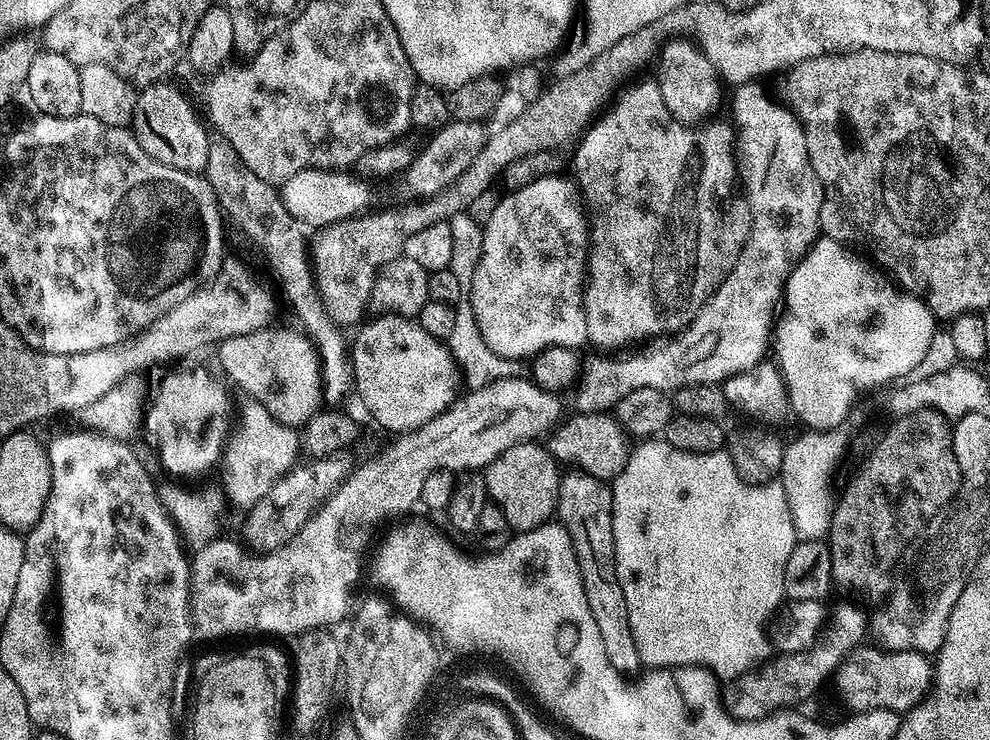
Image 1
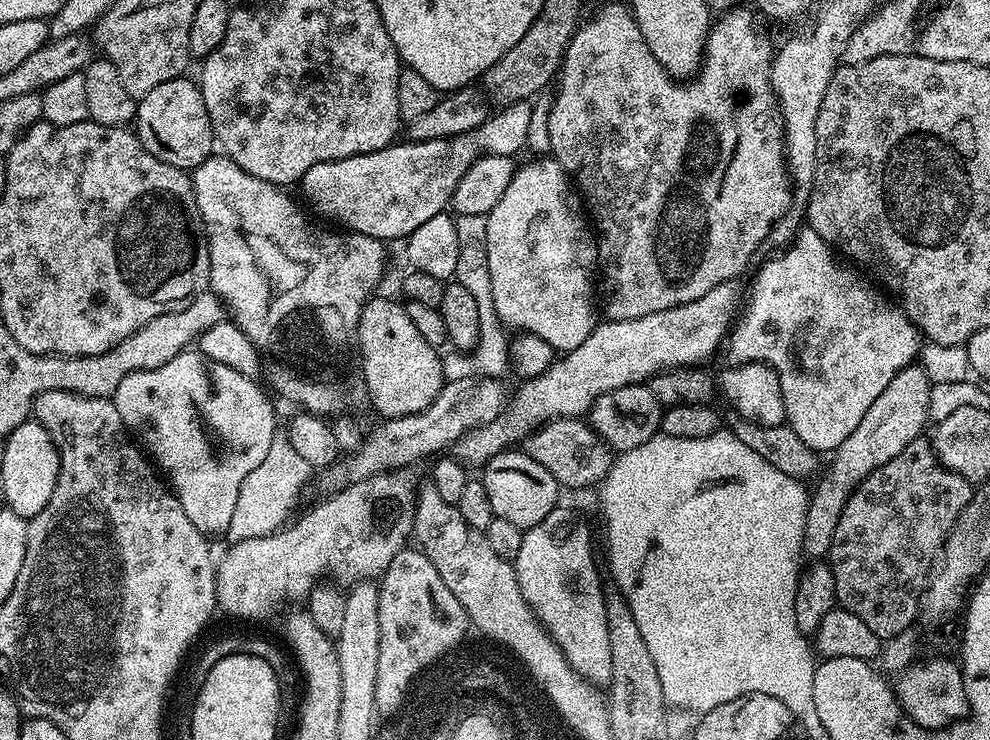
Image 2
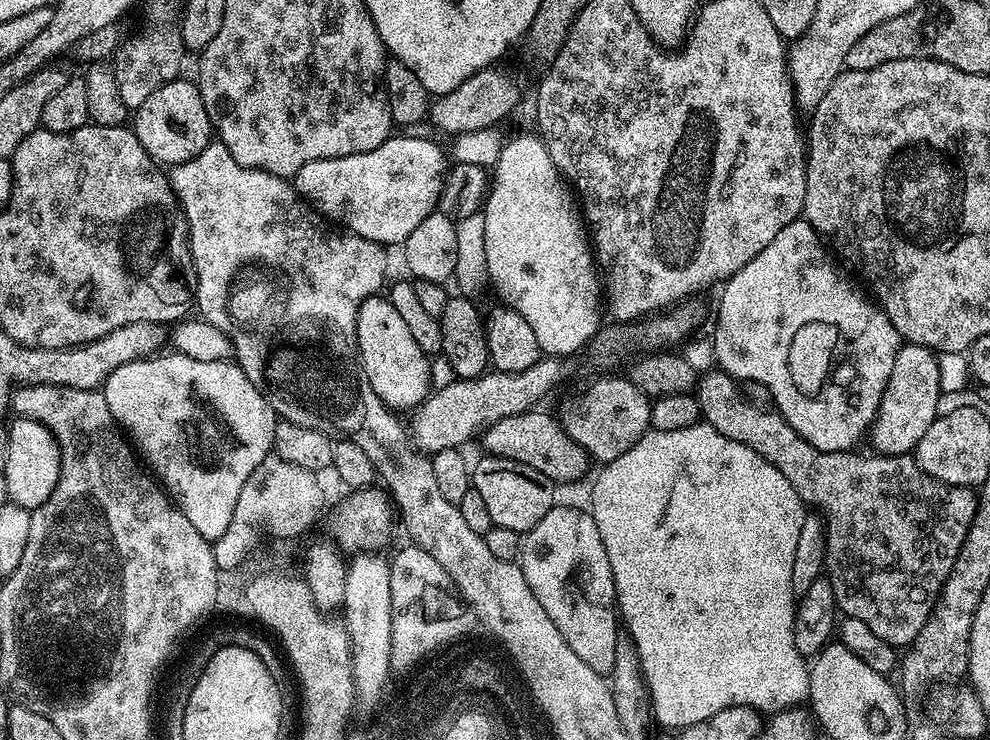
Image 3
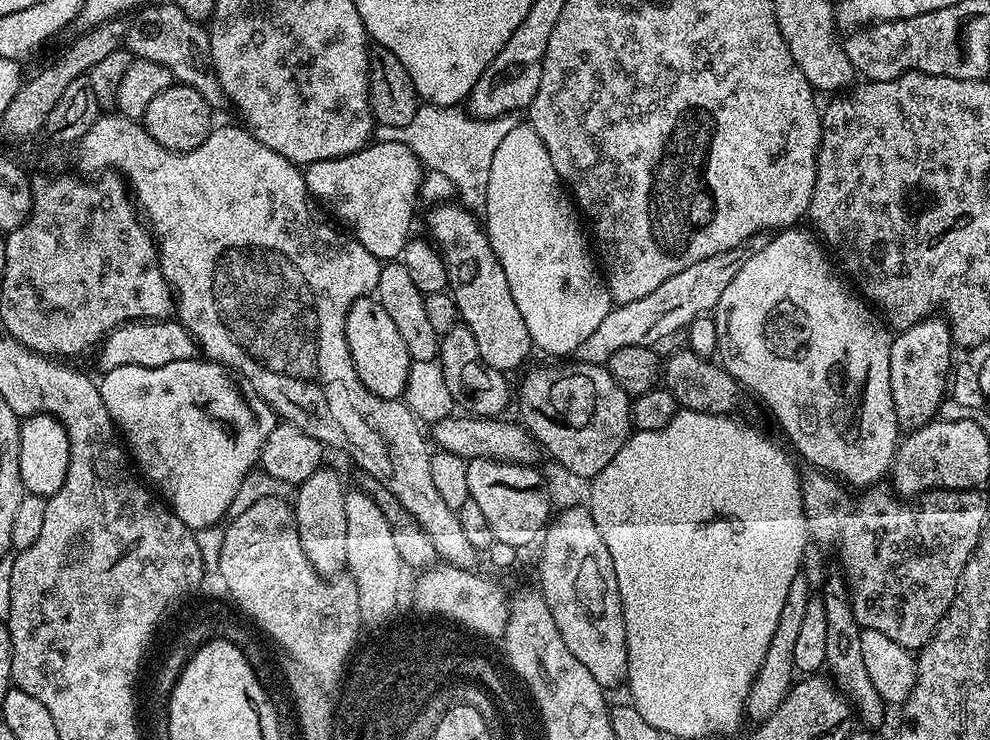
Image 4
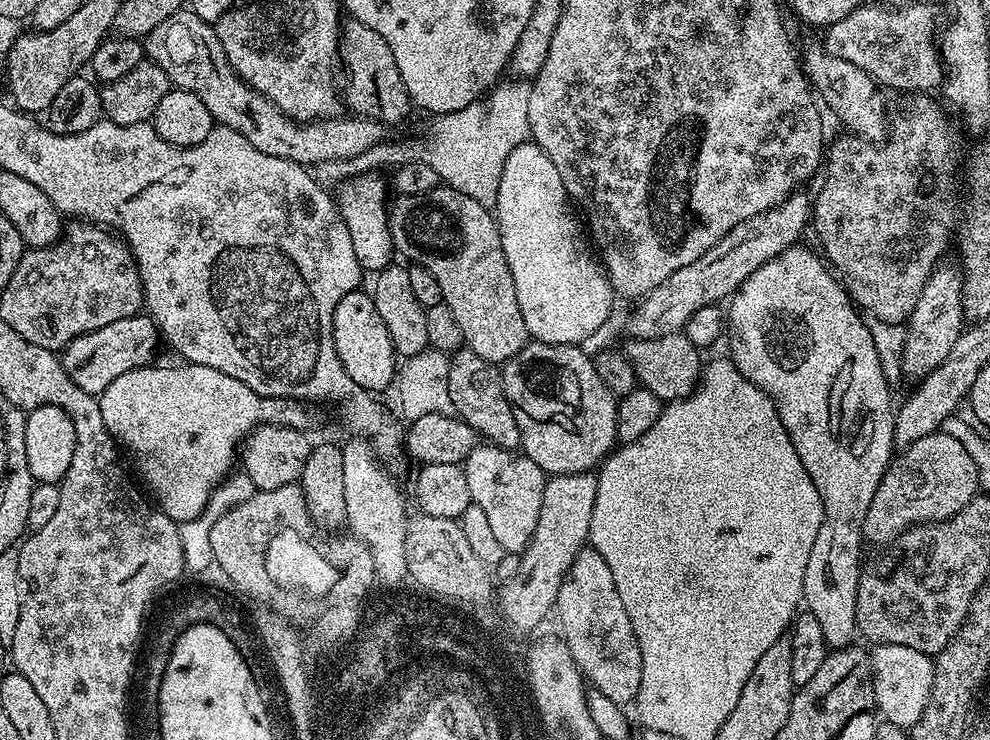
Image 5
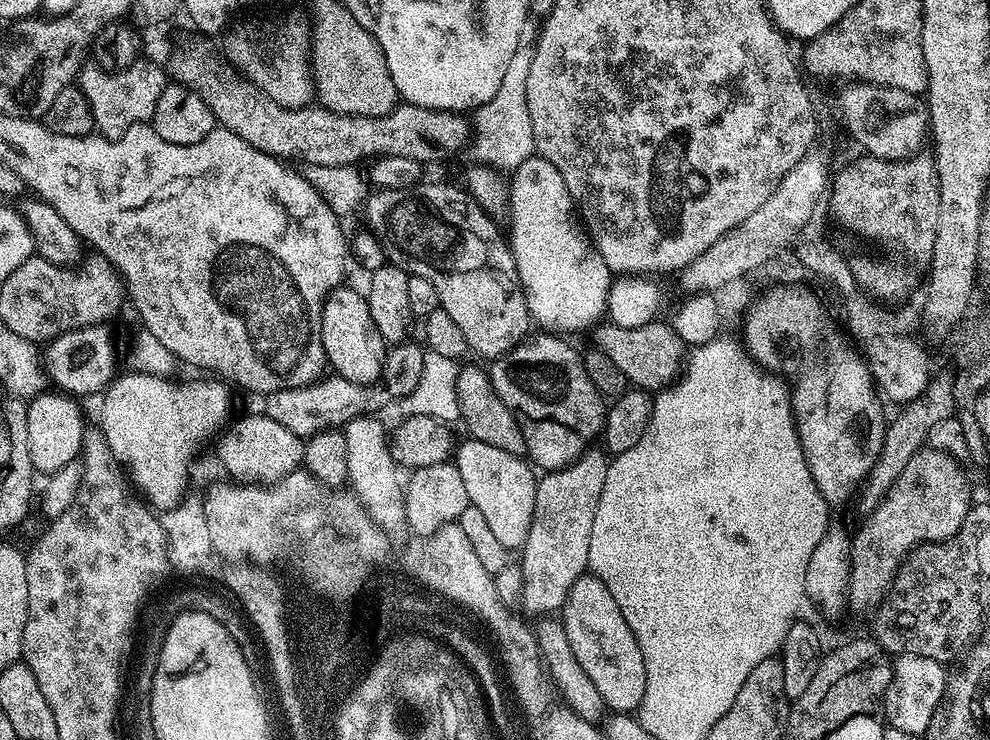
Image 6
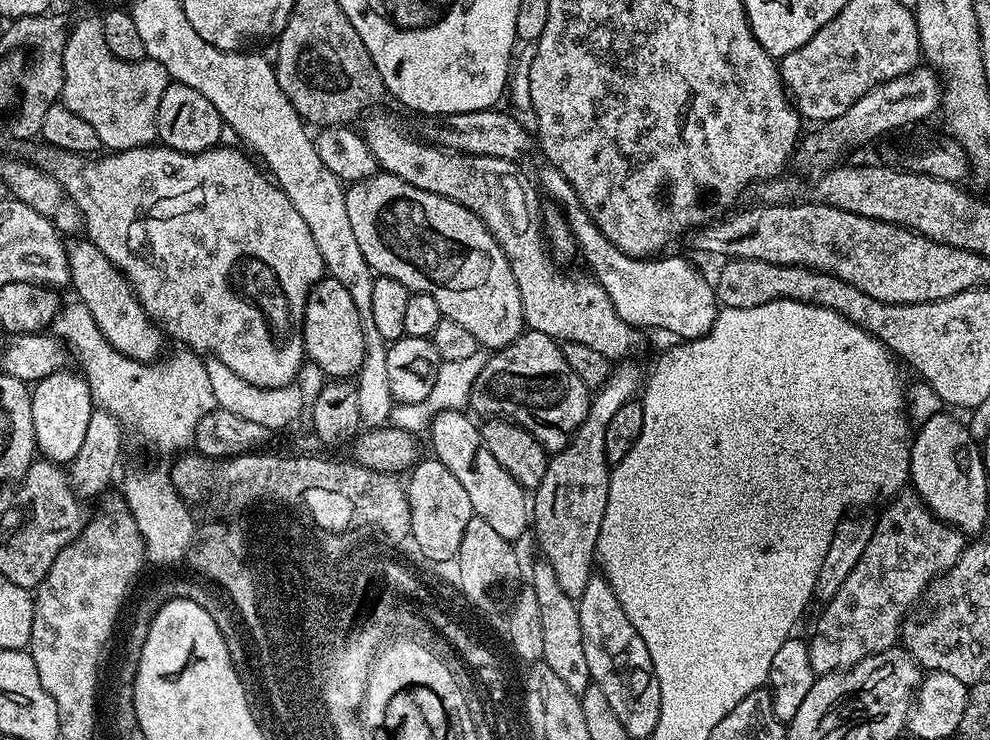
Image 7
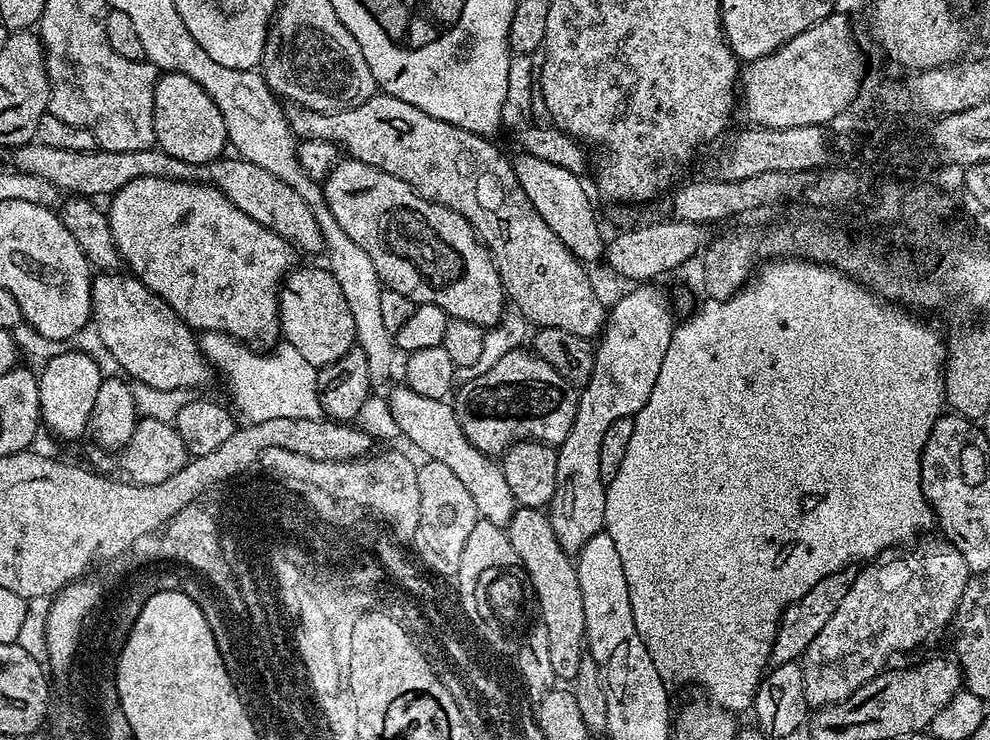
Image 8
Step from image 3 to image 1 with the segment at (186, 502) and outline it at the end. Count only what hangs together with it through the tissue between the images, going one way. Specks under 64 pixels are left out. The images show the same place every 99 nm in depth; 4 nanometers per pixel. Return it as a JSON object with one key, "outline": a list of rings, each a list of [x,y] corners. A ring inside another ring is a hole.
{"outline":[[[184,368],[170,373],[161,382],[152,405],[149,408],[147,405],[143,413],[143,431],[152,435],[160,464],[172,476],[200,476],[221,463],[234,425],[229,385],[216,376],[204,368]]]}

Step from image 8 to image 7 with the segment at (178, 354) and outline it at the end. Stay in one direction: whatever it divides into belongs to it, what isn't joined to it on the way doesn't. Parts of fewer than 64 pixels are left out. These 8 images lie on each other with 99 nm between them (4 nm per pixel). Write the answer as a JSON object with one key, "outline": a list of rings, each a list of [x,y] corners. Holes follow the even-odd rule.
{"outline":[[[72,238],[66,244],[68,250],[68,269],[72,275],[71,287],[76,287],[75,299],[86,304],[98,324],[98,330],[105,335],[114,347],[126,356],[143,362],[152,362],[161,355],[166,337],[157,324],[146,314],[144,307],[138,302],[134,290],[128,284],[114,262],[94,246],[87,238]]]}

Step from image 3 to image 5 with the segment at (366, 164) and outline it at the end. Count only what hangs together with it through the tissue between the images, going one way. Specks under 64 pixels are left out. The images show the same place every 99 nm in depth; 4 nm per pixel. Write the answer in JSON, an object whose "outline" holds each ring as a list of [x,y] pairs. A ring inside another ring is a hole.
{"outline":[[[375,171],[363,176],[346,179],[339,185],[340,193],[335,193],[336,207],[346,222],[346,230],[350,230],[350,242],[354,246],[354,258],[358,258],[361,269],[365,273],[381,272],[385,266],[393,263],[394,249],[390,238],[387,212],[390,207],[390,188],[382,175]]]}

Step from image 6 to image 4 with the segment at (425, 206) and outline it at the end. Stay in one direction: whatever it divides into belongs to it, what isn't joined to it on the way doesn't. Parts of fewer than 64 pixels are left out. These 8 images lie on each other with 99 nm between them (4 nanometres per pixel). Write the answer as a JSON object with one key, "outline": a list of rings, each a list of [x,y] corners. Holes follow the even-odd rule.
{"outline":[[[456,203],[427,209],[427,235],[440,251],[448,275],[447,291],[458,306],[462,323],[478,342],[482,362],[488,368],[512,374],[515,368],[523,369],[529,363],[528,355],[534,352],[530,330],[526,330],[526,322],[514,303],[514,294],[510,294],[506,270],[502,270],[502,262],[498,262],[490,246],[485,225],[463,203]]]}

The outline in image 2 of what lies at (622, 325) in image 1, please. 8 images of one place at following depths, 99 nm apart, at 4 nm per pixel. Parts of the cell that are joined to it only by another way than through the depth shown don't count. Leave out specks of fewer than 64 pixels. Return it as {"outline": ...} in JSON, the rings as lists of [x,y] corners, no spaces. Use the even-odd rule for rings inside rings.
{"outline":[[[625,3],[602,5],[597,10],[596,17],[577,30],[568,43],[558,73],[560,89],[557,90],[556,97],[552,100],[552,109],[548,112],[548,144],[552,147],[551,155],[554,159],[564,167],[565,172],[574,177],[575,187],[586,201],[591,223],[598,233],[602,280],[604,276],[604,288],[608,291],[607,319],[629,320],[642,318],[642,314],[654,314],[658,310],[670,310],[674,306],[694,302],[702,298],[702,294],[710,294],[714,286],[735,281],[735,276],[751,262],[752,255],[760,247],[765,247],[773,226],[793,207],[794,185],[788,174],[784,116],[780,113],[780,103],[772,89],[774,44],[760,33],[760,24],[756,21],[757,13],[749,8],[732,8],[715,21],[704,47],[704,62],[700,65],[699,72],[687,82],[673,80],[671,74],[660,65],[658,58],[654,58],[650,46],[646,46],[638,30],[631,7]]]}

